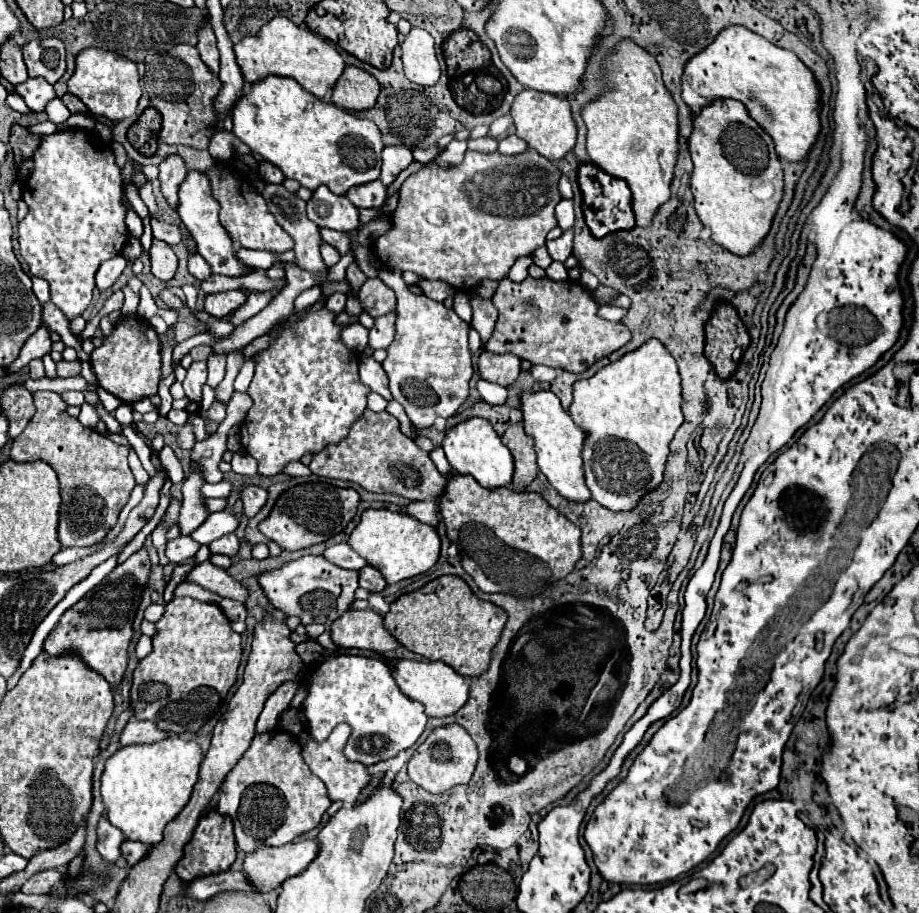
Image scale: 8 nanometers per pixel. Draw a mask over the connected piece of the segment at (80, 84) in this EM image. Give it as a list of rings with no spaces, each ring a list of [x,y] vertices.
[[[87,48],[75,58],[75,72],[67,80],[67,86],[69,92],[75,94],[93,114],[105,116],[113,122],[133,116],[137,102],[141,98],[137,64],[115,52],[107,52],[99,48]]]

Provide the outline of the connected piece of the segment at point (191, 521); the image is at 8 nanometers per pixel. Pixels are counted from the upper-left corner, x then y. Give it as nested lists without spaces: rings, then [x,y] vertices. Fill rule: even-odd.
[[[193,464],[189,476],[183,482],[183,506],[181,506],[181,512],[179,512],[181,534],[191,534],[207,518],[205,496],[201,492],[203,484],[205,484],[205,480],[203,480],[201,466]]]

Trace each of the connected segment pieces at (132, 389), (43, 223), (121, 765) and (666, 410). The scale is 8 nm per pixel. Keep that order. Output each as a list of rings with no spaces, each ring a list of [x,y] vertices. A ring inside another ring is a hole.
[[[137,316],[121,318],[117,322],[115,330],[103,340],[103,344],[93,350],[91,366],[93,366],[93,372],[95,372],[101,388],[111,392],[119,400],[133,404],[133,402],[157,392],[157,386],[161,380],[159,336],[147,320],[141,320]],[[135,336],[139,336],[139,340]]]
[[[57,130],[55,134],[41,136],[39,148],[33,154],[35,168],[21,182],[23,200],[29,206],[29,214],[19,222],[19,248],[23,260],[29,264],[29,272],[43,278],[51,286],[51,302],[73,320],[89,306],[95,290],[95,272],[99,264],[117,256],[129,240],[125,224],[127,206],[123,204],[123,176],[115,162],[113,150],[93,130]]]
[[[165,738],[153,744],[131,744],[119,748],[107,762],[101,776],[101,798],[107,820],[117,826],[127,840],[157,844],[163,828],[189,802],[203,760],[199,744],[181,738]]]
[[[649,338],[637,350],[627,352],[617,362],[603,366],[595,376],[577,380],[573,384],[573,404],[569,408],[569,416],[587,434],[581,452],[583,470],[587,488],[601,506],[613,512],[631,510],[643,494],[651,492],[661,484],[663,468],[669,456],[669,442],[673,440],[675,430],[683,424],[679,382],[681,378],[677,372],[675,358],[659,340]]]

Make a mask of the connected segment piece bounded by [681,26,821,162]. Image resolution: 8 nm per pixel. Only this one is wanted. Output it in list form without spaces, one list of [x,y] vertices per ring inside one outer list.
[[[727,26],[715,40],[709,44],[709,48],[703,48],[703,52],[697,52],[693,60],[687,60],[681,80],[681,96],[685,104],[697,114],[703,106],[707,106],[713,98],[735,98],[745,104],[747,112],[753,120],[757,120],[773,138],[777,156],[789,162],[805,160],[809,148],[813,146],[817,134],[819,134],[819,114],[813,114],[819,108],[819,88],[815,84],[813,72],[789,50],[779,48],[771,44],[769,40],[761,38],[759,34],[751,32],[743,26]]]

